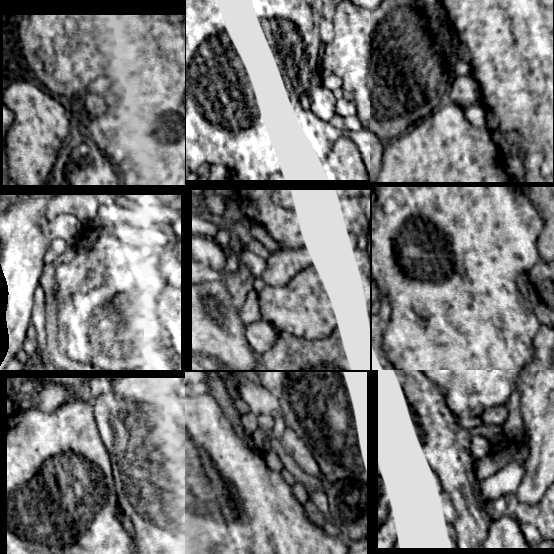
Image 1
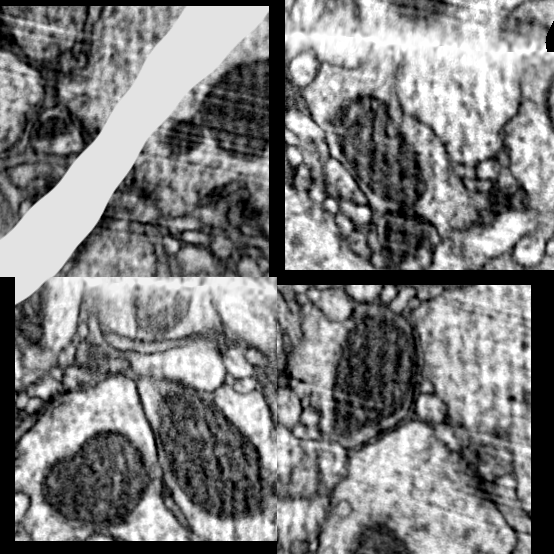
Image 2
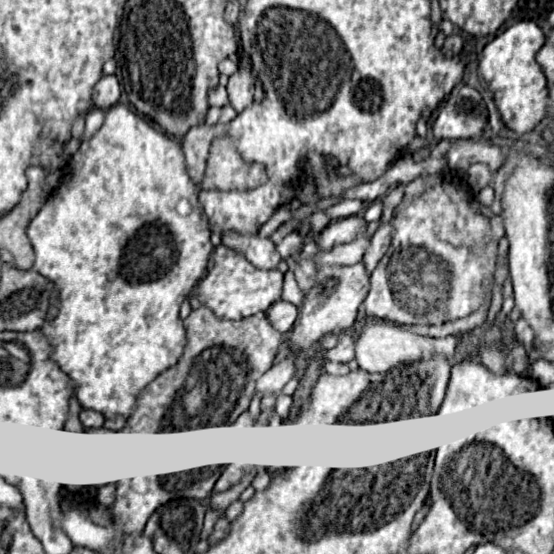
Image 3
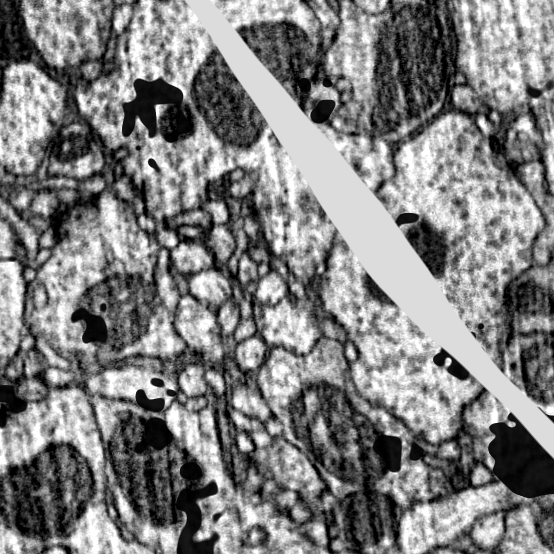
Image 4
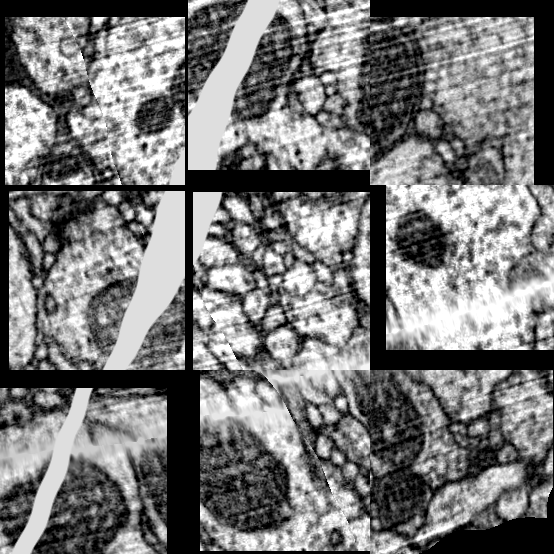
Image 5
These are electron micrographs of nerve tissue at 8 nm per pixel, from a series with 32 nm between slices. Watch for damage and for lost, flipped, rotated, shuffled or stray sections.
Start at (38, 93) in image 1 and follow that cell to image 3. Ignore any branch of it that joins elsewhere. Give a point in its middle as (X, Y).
(507, 64)

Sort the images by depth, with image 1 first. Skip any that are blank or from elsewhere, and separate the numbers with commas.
1, 3, 2, 5, 4

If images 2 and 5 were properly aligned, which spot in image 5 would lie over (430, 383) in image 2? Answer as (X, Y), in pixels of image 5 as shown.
(428, 99)

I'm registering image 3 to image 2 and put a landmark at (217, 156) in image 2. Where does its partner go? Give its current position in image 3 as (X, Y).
(331, 117)

